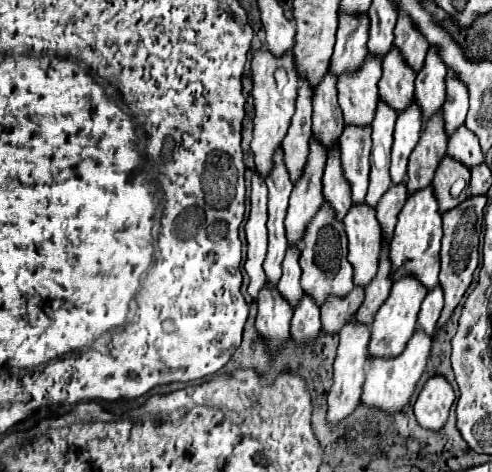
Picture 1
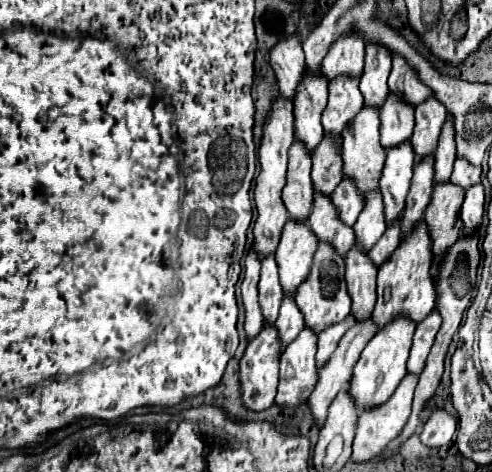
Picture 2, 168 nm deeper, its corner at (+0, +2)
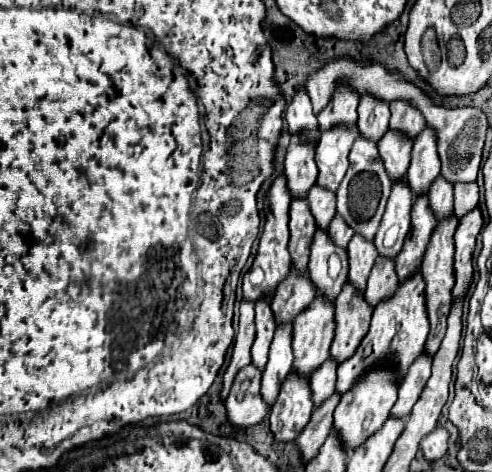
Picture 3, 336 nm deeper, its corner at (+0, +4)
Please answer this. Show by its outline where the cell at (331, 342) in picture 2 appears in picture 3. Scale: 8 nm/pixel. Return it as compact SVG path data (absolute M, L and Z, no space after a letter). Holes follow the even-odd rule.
M327 358L321 366L317 366L311 372L311 392L313 392L311 398L313 398L315 406L319 406L327 396L333 394L335 382L337 382L335 370L337 370L337 360Z

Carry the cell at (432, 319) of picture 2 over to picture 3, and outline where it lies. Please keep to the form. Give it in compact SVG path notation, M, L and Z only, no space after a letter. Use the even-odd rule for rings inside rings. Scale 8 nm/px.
M421 352L417 356L417 360L409 366L403 382L399 384L399 398L393 406L391 416L405 418L411 414L411 408L413 408L415 400L419 398L429 376L431 376L431 356L427 352Z

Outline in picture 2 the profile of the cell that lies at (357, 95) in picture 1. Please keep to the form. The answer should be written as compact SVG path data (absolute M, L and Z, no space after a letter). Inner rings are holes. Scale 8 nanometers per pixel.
M365 106L343 132L343 176L355 180L355 186L359 188L359 192L363 192L363 200L367 200L367 192L379 188L385 158L387 152L379 144L379 112L375 108Z

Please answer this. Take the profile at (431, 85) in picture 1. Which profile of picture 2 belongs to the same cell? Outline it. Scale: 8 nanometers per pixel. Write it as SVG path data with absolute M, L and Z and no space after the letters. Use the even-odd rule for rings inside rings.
M433 96L415 108L415 132L411 136L411 146L419 160L435 154L445 118L447 110Z

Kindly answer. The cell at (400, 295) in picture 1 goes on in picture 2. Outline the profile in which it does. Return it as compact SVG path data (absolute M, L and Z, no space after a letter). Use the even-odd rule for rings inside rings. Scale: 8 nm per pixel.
M395 318L387 328L383 328L375 338L369 340L367 348L361 352L361 358L355 364L353 378L349 382L349 396L353 398L357 410L371 410L385 404L395 388L401 384L403 376L407 374L405 362L411 348L411 338L415 332L415 324L405 318Z

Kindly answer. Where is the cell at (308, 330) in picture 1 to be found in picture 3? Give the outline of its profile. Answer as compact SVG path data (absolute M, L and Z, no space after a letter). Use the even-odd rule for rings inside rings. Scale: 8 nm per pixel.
M293 370L281 384L277 402L271 410L271 430L277 440L295 440L303 426L309 422L313 410L309 378Z

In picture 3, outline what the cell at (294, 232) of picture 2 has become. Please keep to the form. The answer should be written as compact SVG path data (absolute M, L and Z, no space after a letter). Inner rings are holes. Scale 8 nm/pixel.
M291 266L287 278L283 282L279 282L277 292L271 300L271 308L277 318L277 324L293 322L295 316L313 302L315 294L317 294L317 290L315 290L311 278L307 278L307 274L299 274L299 270L295 270L295 266Z

